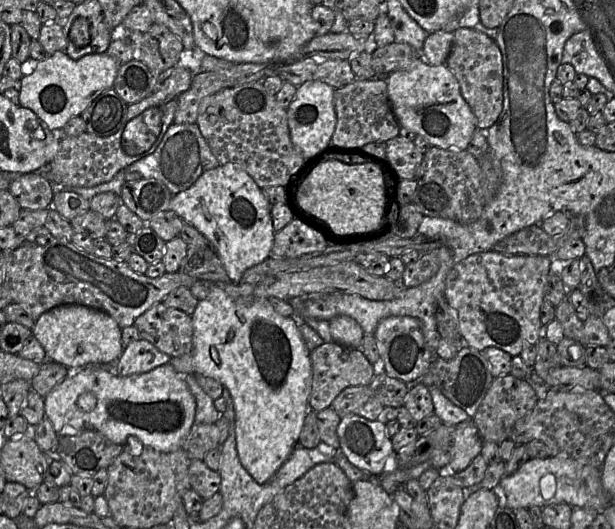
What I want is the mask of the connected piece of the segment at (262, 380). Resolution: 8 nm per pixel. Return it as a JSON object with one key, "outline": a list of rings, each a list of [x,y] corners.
{"outline":[[[212,284],[207,297],[198,301],[191,318],[193,348],[185,355],[172,357],[170,364],[178,373],[199,373],[211,377],[230,391],[235,410],[236,449],[240,462],[257,483],[264,484],[298,446],[299,435],[310,407],[310,350],[306,347],[295,320],[277,313],[268,298],[238,303],[217,284]]]}

